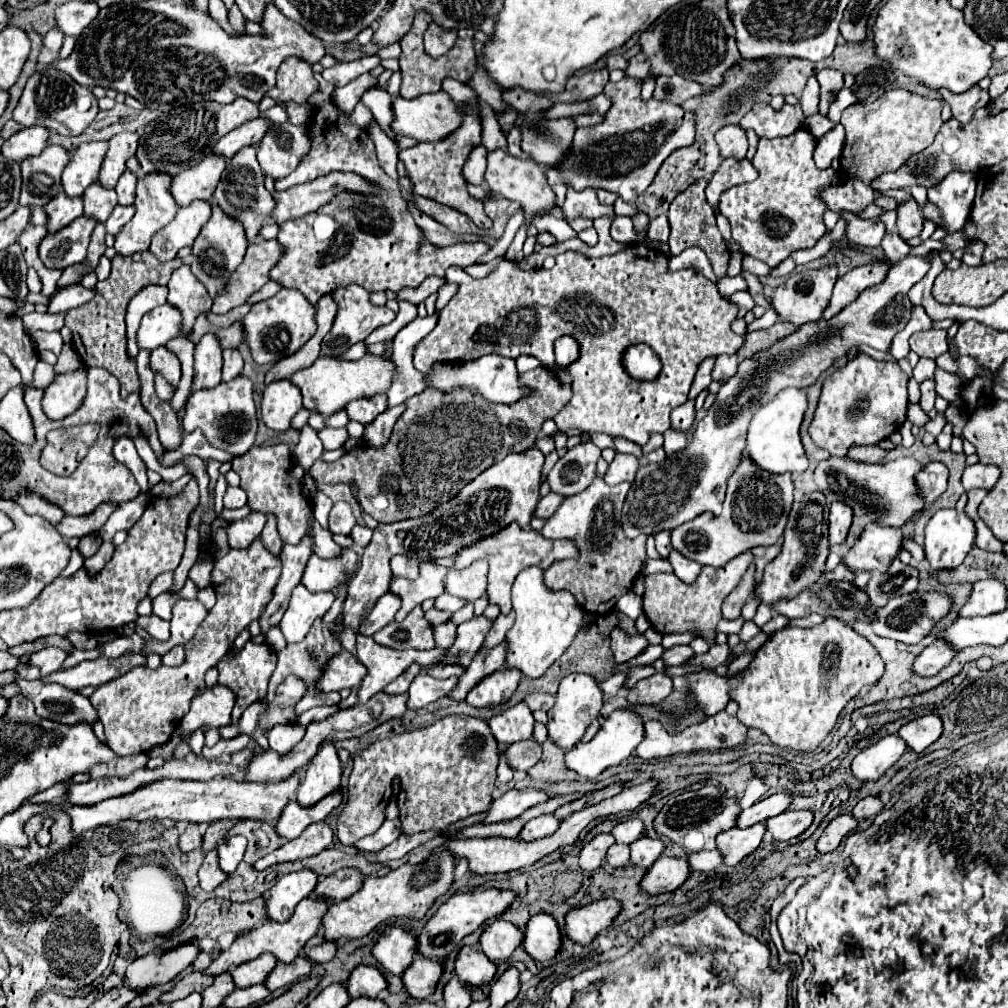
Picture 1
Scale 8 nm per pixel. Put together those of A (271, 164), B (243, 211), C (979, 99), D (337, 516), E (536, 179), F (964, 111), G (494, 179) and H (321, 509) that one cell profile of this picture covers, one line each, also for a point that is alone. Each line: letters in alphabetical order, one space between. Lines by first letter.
A
B
C F
D
E G
H

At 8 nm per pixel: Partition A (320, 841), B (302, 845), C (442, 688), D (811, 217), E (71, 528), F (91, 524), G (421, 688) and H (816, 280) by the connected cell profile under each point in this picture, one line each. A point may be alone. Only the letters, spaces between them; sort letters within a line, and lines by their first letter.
A B
C G
D
E F
H

